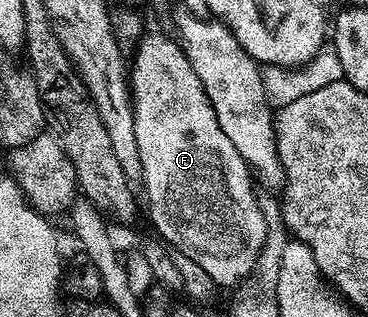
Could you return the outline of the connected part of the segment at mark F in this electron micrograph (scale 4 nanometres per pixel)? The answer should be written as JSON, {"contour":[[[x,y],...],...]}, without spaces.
{"contour":[[[151,31],[144,33],[135,53],[130,57],[130,94],[134,111],[134,135],[138,135],[138,159],[142,159],[142,186],[144,185],[145,191],[148,192],[148,217],[152,220],[153,227],[160,232],[159,240],[175,252],[194,259],[194,263],[198,263],[198,267],[202,267],[202,271],[206,271],[206,275],[210,275],[210,279],[214,279],[217,286],[236,284],[239,286],[241,284],[239,281],[243,277],[253,276],[256,261],[266,243],[266,219],[260,210],[257,188],[255,190],[252,187],[254,186],[252,170],[248,168],[248,163],[242,159],[242,155],[238,155],[238,147],[234,147],[234,143],[226,139],[226,131],[222,131],[214,115],[214,107],[208,102],[208,96],[198,75],[194,75],[194,67],[190,67],[184,50],[173,38],[171,41],[164,33],[151,33]]]}

